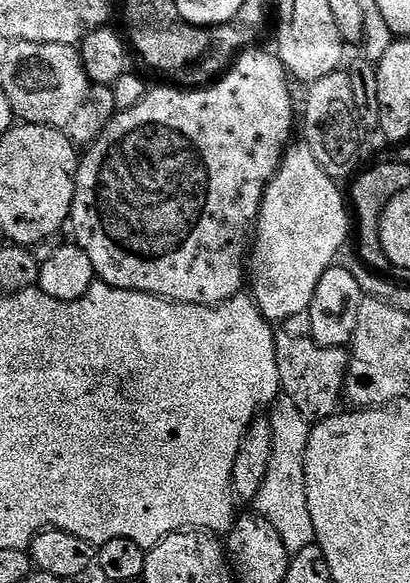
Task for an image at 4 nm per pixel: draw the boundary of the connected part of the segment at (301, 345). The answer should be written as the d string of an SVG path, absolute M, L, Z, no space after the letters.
M279 332L274 338L276 343L276 367L280 367L280 383L282 393L300 407L300 415L304 415L307 421L317 423L335 416L339 412L340 406L344 401L344 390L346 388L346 375L352 360L351 354L346 349L329 349L320 347L311 338L292 339L292 335Z

